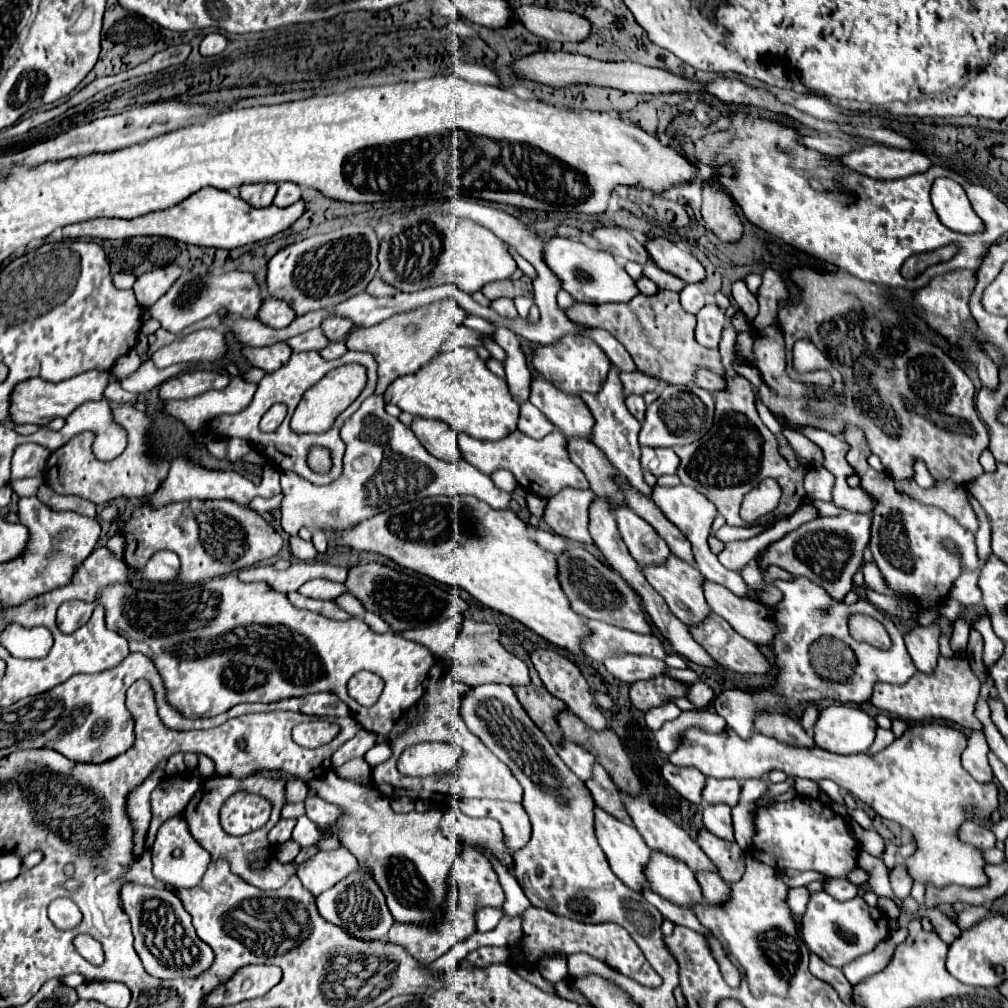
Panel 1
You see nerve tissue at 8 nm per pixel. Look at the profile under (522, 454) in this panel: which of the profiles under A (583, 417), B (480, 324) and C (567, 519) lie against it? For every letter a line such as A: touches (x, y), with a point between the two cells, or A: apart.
A: touches (561, 432)
B: apart
C: touches (566, 487)

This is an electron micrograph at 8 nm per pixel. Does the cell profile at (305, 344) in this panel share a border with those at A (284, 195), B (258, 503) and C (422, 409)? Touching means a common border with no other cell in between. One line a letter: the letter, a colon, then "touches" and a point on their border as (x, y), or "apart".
A: apart
B: apart
C: apart

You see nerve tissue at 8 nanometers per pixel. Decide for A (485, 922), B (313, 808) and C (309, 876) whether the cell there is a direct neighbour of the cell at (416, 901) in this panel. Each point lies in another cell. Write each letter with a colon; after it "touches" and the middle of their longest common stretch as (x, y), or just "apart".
A: apart
B: touches (329, 803)
C: touches (351, 853)

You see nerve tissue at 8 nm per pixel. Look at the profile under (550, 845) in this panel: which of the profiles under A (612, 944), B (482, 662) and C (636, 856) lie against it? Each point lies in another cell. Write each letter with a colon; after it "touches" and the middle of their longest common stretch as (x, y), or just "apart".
A: touches (605, 922)
B: touches (493, 682)
C: touches (607, 858)

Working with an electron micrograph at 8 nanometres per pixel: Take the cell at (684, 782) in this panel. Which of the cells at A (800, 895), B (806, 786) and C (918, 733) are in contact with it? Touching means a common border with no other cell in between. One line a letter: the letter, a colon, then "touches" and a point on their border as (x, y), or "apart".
A: apart
B: apart
C: touches (688, 767)

